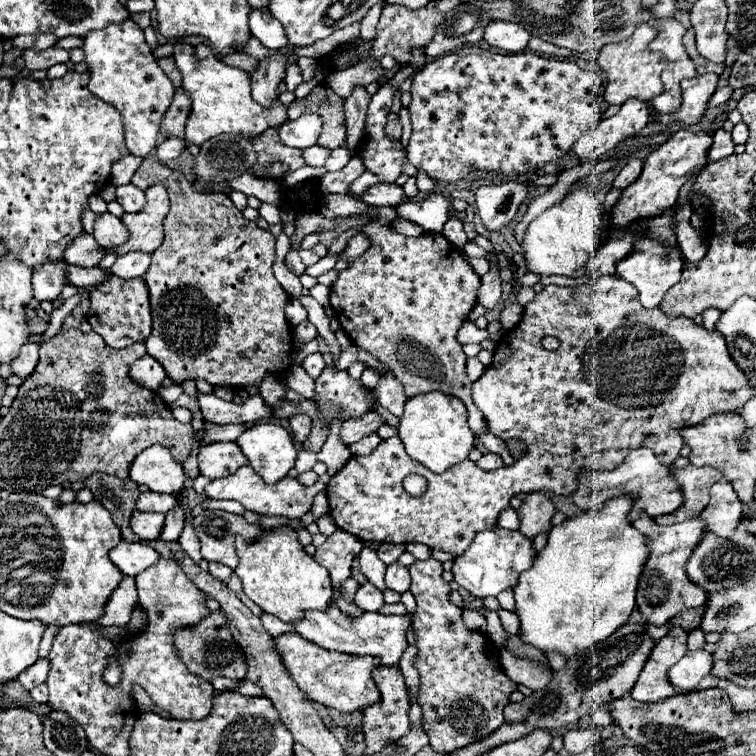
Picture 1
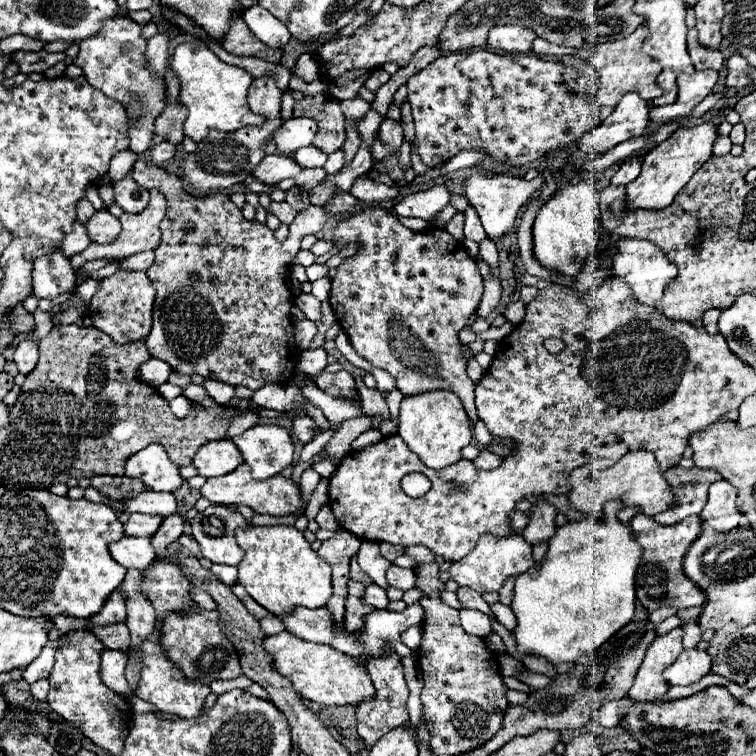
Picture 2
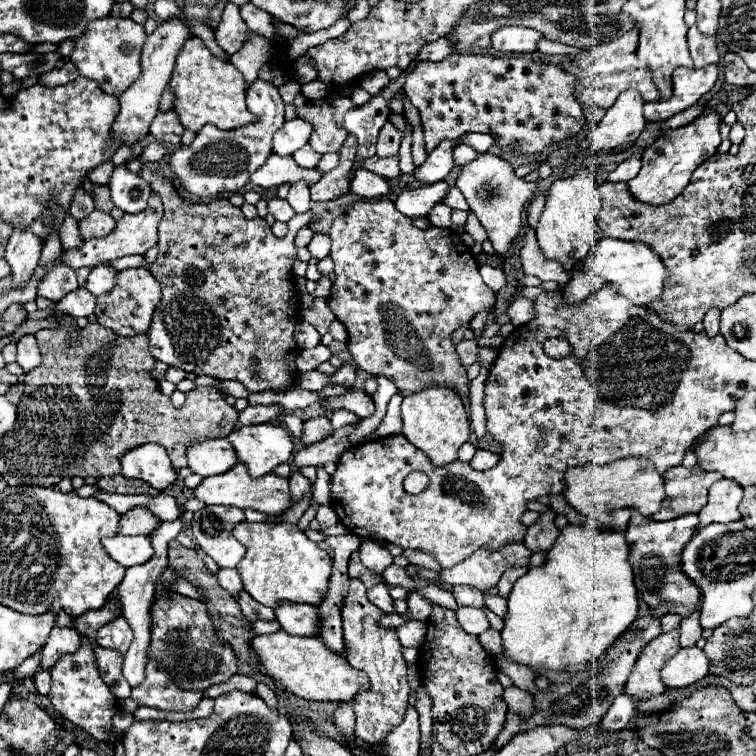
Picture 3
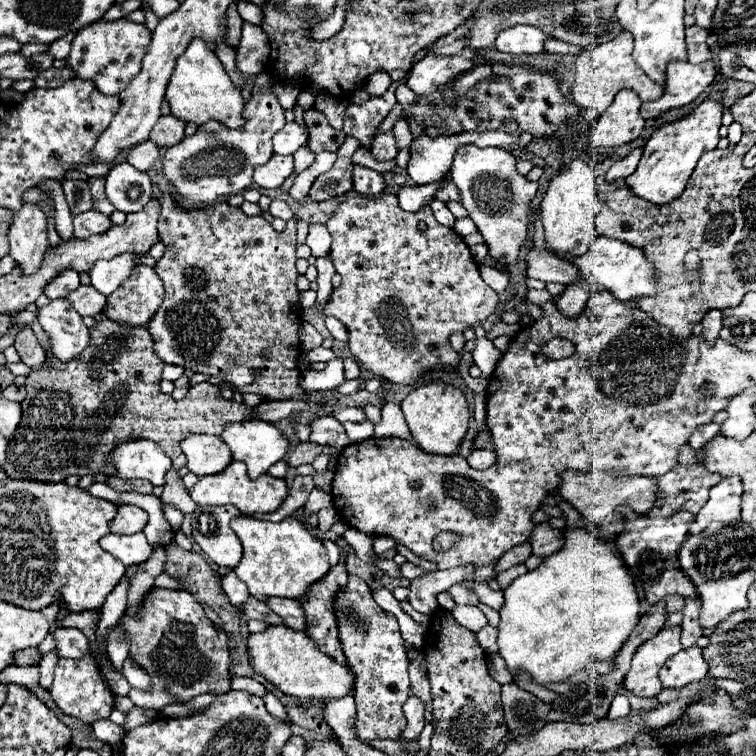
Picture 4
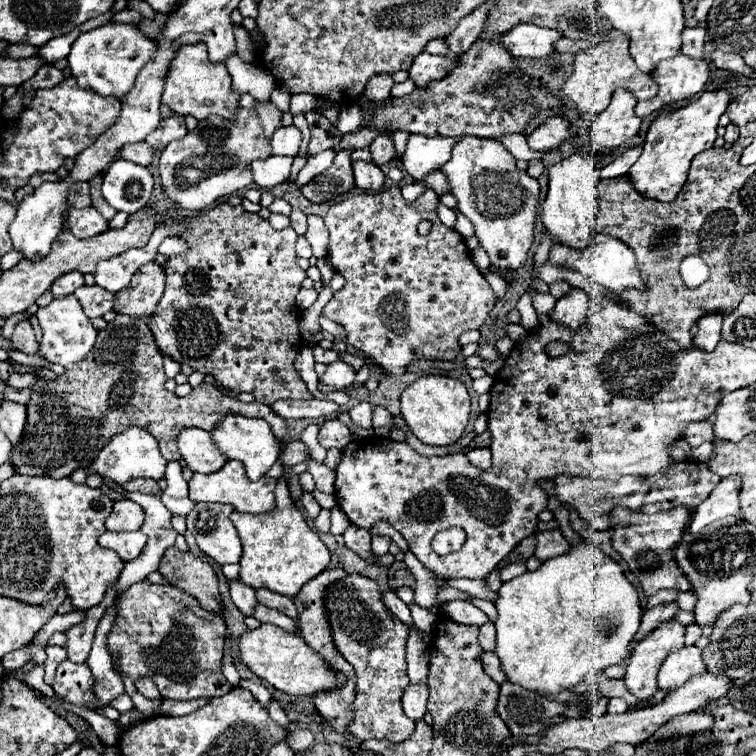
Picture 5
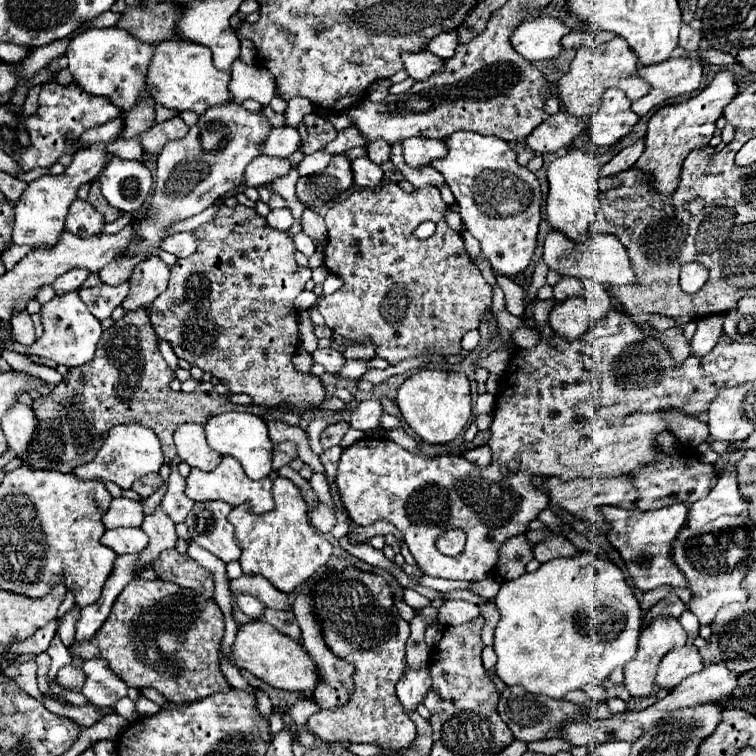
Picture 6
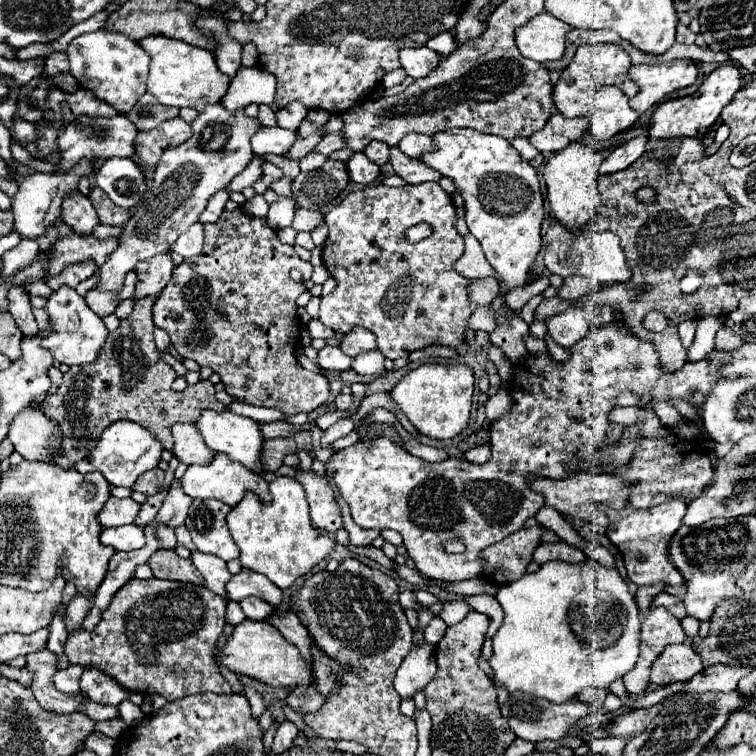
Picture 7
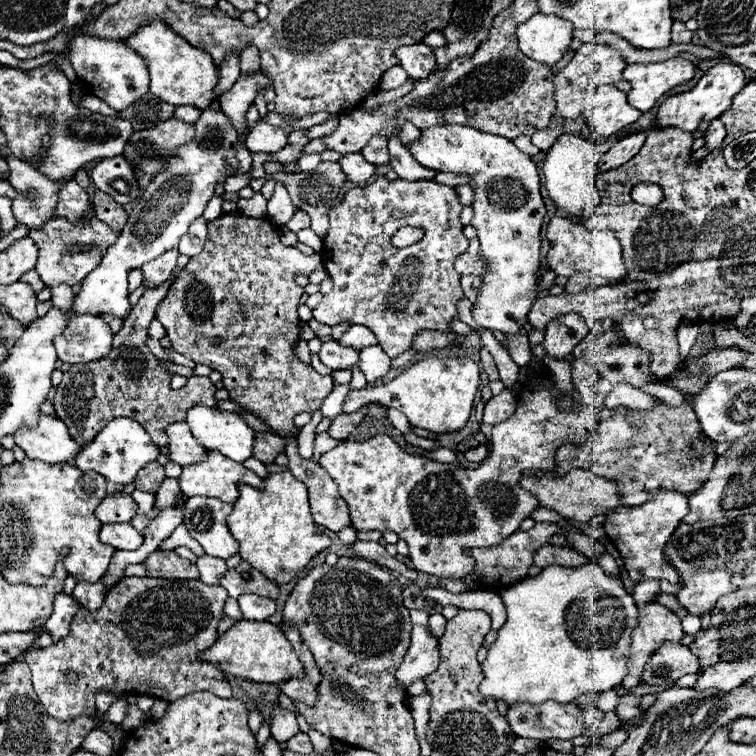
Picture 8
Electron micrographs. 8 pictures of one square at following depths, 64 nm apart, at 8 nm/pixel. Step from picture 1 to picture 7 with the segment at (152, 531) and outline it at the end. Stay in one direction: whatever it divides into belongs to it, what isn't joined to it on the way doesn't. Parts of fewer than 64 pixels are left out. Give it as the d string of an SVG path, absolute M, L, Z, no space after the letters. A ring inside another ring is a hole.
M110 496L104 508L100 510L98 520L102 526L122 526L122 524L132 524L138 512L140 512L140 504L134 502L132 498Z

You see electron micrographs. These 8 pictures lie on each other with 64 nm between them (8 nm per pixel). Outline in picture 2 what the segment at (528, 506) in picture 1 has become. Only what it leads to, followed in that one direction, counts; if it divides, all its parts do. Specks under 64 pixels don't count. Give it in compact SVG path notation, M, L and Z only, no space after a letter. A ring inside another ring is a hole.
M538 500L534 510L530 512L530 524L522 532L524 540L528 540L532 546L540 542L548 542L556 534L556 524L554 524L556 514L558 510L552 504Z

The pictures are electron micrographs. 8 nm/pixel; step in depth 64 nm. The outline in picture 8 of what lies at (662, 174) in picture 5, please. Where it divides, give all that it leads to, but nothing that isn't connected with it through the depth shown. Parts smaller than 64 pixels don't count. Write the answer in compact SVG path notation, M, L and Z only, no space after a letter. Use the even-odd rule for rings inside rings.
M718 62L710 70L706 70L706 74L696 82L694 88L690 88L688 92L680 92L680 94L668 96L660 104L660 108L658 108L658 126L660 128L676 126L680 130L694 132L702 120L710 122L710 120L718 118L722 112L726 112L732 106L732 98L746 84L748 84L748 80L746 80L746 76L744 76L740 66L736 66L732 62Z

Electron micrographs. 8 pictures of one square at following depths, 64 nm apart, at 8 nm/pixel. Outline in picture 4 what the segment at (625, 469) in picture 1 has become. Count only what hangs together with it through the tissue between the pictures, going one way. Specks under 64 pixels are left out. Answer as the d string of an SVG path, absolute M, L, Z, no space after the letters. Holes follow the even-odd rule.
M566 470L566 472L562 472L560 478L562 478L562 482L558 486L558 494L596 526L602 524L604 520L608 520L614 514L616 506L630 506L636 514L646 514L652 508L656 496L658 496L656 480L654 478L644 478L644 476L612 478L602 470L592 470L588 474Z

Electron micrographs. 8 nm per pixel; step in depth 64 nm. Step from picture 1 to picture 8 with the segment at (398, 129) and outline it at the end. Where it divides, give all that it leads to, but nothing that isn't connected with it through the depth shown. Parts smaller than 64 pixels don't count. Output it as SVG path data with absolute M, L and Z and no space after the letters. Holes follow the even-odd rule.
M372 136L372 140L362 150L362 156L374 166L388 164L388 140L384 136Z

